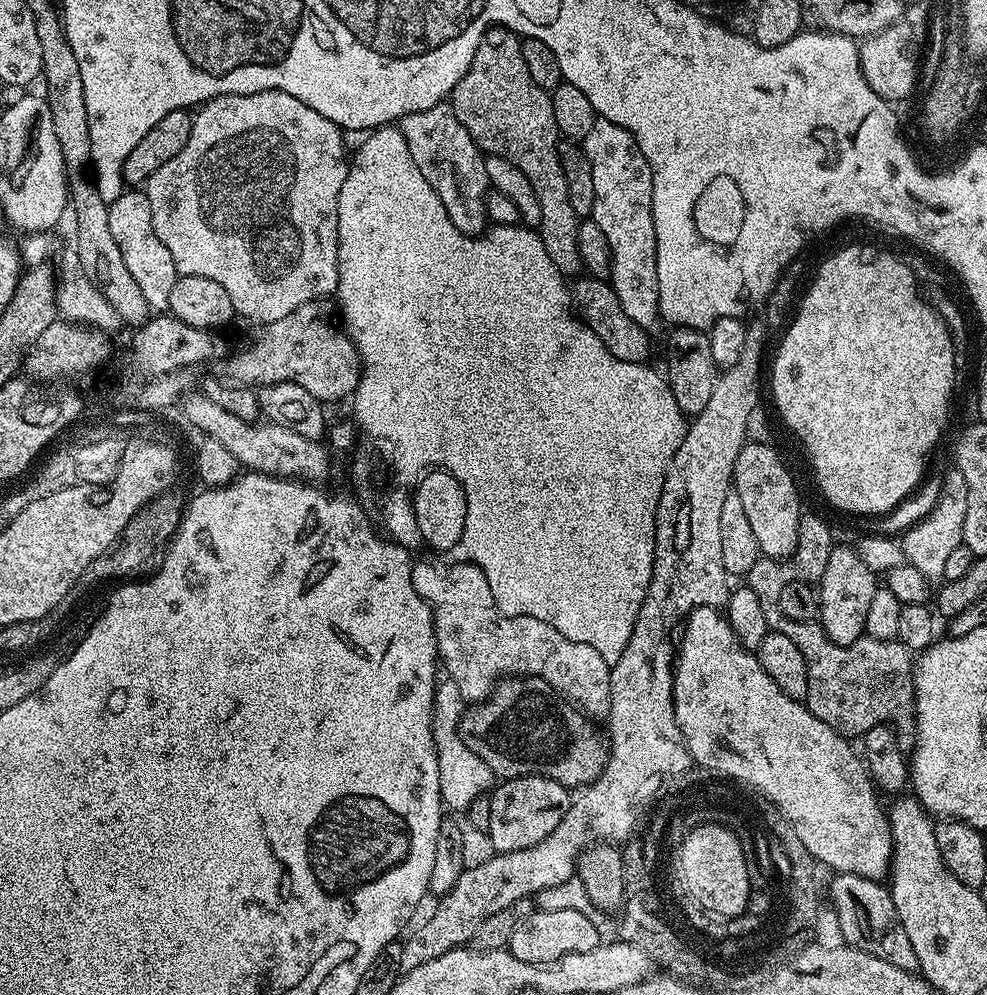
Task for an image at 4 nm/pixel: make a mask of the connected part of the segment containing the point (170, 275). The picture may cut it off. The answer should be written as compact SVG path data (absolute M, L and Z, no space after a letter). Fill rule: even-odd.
M125 190L114 203L108 206L110 214L110 234L114 234L114 242L118 242L118 250L122 250L122 258L134 277L134 283L142 289L146 298L146 306L153 313L164 314L170 306L170 293L174 291L177 270L174 258L170 258L170 250L162 243L162 238L154 234L154 218L150 218L150 202L144 190Z

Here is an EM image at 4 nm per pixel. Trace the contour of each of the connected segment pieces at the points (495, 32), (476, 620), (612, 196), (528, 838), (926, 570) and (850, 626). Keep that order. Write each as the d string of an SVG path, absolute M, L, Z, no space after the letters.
M493 26L487 28L480 36L478 50L474 50L474 58L466 70L466 74L457 82L450 93L450 106L466 126L470 138L474 138L481 153L498 158L506 158L530 181L534 186L534 194L538 194L538 206L542 206L542 218L538 231L542 238L542 246L546 246L546 254L550 254L550 262L565 277L572 278L581 271L580 255L578 254L578 226L581 217L576 215L574 206L570 206L570 194L566 190L566 176L562 174L562 162L558 158L558 133L554 122L554 106L552 97L534 78L530 78L530 70L526 70L526 62L522 62L520 49L521 37L511 28Z
M432 562L426 564L413 563L412 581L414 590L432 609L434 634L436 635L436 650L439 663L446 671L447 679L456 683L456 688L462 690L462 698L469 705L475 706L482 700L487 700L494 685L519 674L525 676L541 676L557 693L563 694L577 709L583 710L589 717L607 717L610 710L610 674L612 669L602 662L602 654L585 646L583 642L570 642L566 634L558 634L554 626L529 616L502 616L492 603L490 584L484 583L484 577L476 568L463 567L455 571L455 577L439 575Z
M596 119L590 126L590 134L582 142L586 158L590 158L590 170L594 170L594 206L591 219L602 226L602 234L606 234L606 242L612 255L612 271L610 283L618 302L622 302L622 310L638 322L638 326L655 330L662 324L660 303L658 302L658 270L656 269L656 235L654 234L654 218L652 217L652 168L646 162L642 150L636 145L636 137L609 120Z
M516 776L513 780L504 780L495 785L491 796L488 836L497 853L526 850L545 840L562 822L573 801L569 789L545 776Z
M955 470L944 472L942 477L944 480L936 505L899 537L905 561L920 570L929 582L939 581L943 577L950 553L964 543L962 526L966 523L966 478Z
M833 547L830 559L826 561L826 574L822 574L818 582L820 597L818 623L835 644L849 644L865 635L866 613L878 587L876 580L877 573L872 572L870 566L866 566L866 562L862 562L855 547Z

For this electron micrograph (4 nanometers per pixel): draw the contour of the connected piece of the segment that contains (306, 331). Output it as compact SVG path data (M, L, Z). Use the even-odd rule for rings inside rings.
M324 298L311 300L298 306L294 314L263 325L252 344L227 357L227 375L245 386L294 382L322 402L351 397L360 381L360 356L328 303Z

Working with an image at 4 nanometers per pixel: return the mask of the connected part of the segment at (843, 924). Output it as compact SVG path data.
M841 872L831 878L832 885L826 888L826 896L827 899L828 896L832 899L836 924L840 927L841 938L844 939L841 941L847 947L874 954L874 958L882 958L882 962L898 966L898 970L917 971L918 954L914 954L914 946L910 946L910 938L906 938L906 930L898 918L891 891L879 880L855 876L849 872Z

